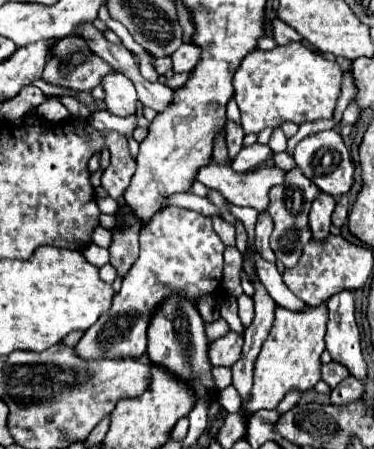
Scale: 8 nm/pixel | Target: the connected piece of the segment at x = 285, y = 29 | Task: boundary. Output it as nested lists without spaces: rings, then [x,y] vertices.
[[[281,19],[273,21],[273,37],[275,37],[277,45],[287,45],[291,41],[303,41],[303,37],[293,27],[283,23]]]

